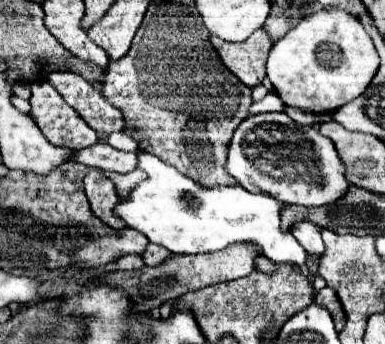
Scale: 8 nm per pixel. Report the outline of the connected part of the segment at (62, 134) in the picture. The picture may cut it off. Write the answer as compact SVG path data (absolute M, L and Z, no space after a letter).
M31 83L31 117L33 121L37 123L37 127L43 131L43 135L53 143L53 145L59 145L59 147L69 147L69 149L85 149L85 147L91 147L99 141L99 135L79 117L79 113L75 113L67 103L65 99L47 83Z

